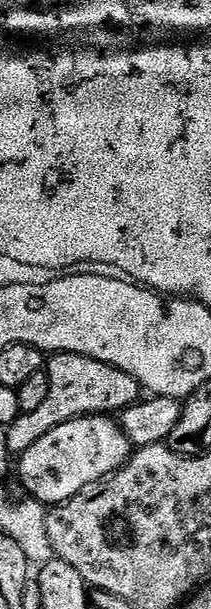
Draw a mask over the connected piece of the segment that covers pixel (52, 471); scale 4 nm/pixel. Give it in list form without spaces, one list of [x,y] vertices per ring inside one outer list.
[[[111,415],[80,416],[77,420],[54,426],[50,434],[42,434],[30,450],[19,457],[20,480],[29,497],[45,506],[64,504],[86,486],[104,480],[122,467],[134,447],[119,423]]]

